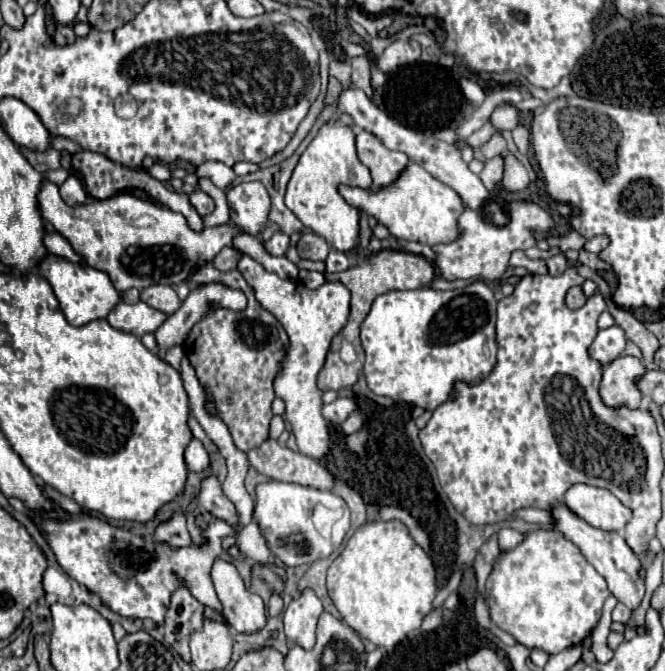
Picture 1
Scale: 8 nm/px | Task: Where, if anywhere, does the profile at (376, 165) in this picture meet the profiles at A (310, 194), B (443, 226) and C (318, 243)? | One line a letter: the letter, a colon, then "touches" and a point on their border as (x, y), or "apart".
A: touches (363, 162)
B: touches (396, 180)
C: apart

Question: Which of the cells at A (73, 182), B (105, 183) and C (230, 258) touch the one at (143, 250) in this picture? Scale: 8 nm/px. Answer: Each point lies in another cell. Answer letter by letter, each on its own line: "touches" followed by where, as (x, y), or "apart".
A: touches (66, 202)
B: touches (178, 212)
C: touches (219, 251)

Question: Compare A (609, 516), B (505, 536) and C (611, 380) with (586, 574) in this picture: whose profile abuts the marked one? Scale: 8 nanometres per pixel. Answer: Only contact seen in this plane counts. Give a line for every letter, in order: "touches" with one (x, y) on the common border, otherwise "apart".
A: apart
B: touches (516, 546)
C: apart

